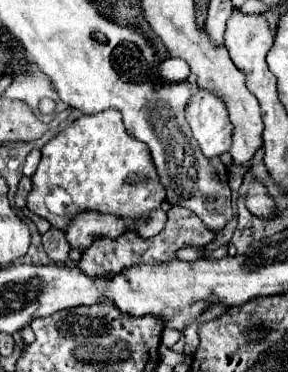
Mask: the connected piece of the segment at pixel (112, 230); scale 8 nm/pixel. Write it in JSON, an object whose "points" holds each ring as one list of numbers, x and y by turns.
{"points":[[82,211,70,221,64,233,70,247,84,249,92,245,96,235,118,237,120,233,124,233,124,229,126,229,126,223,122,217,100,213,100,211]]}

